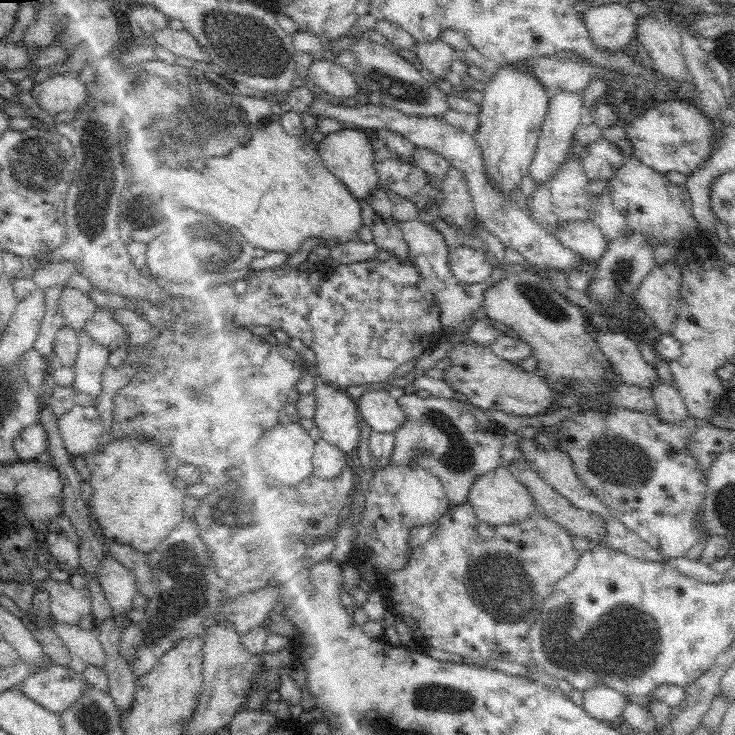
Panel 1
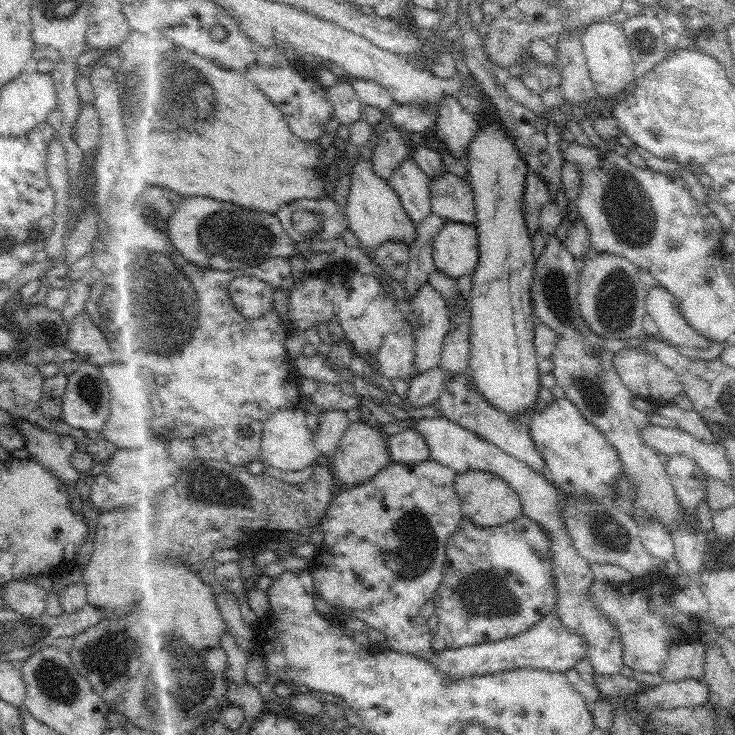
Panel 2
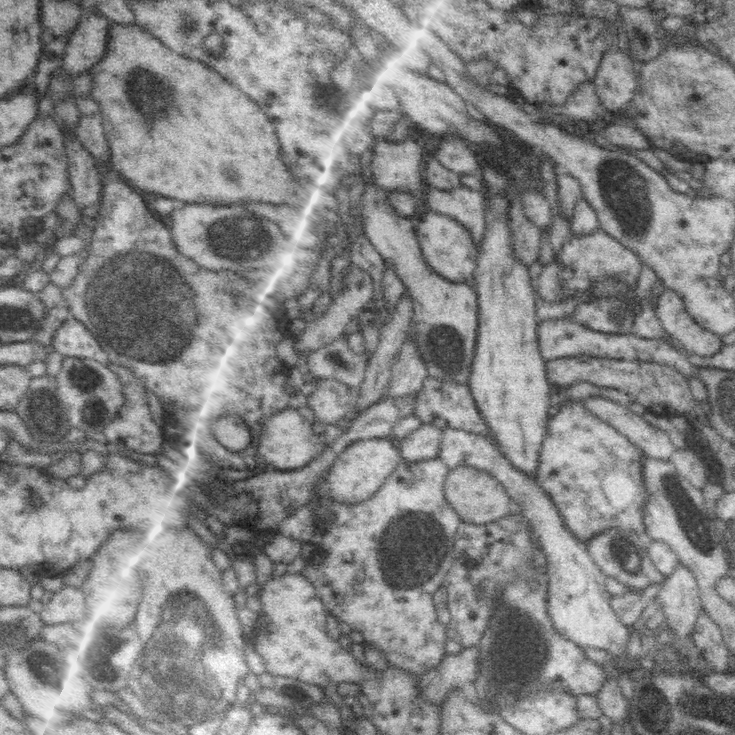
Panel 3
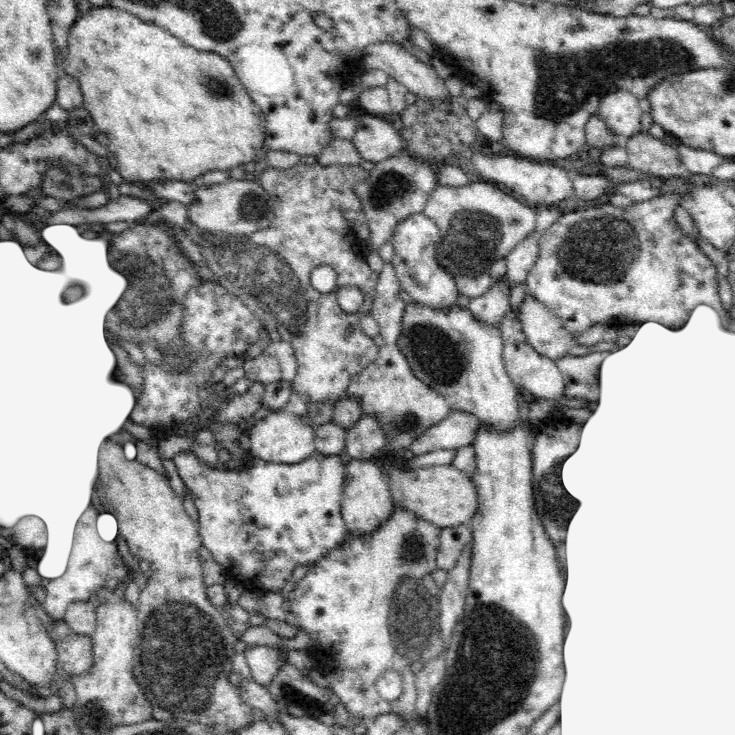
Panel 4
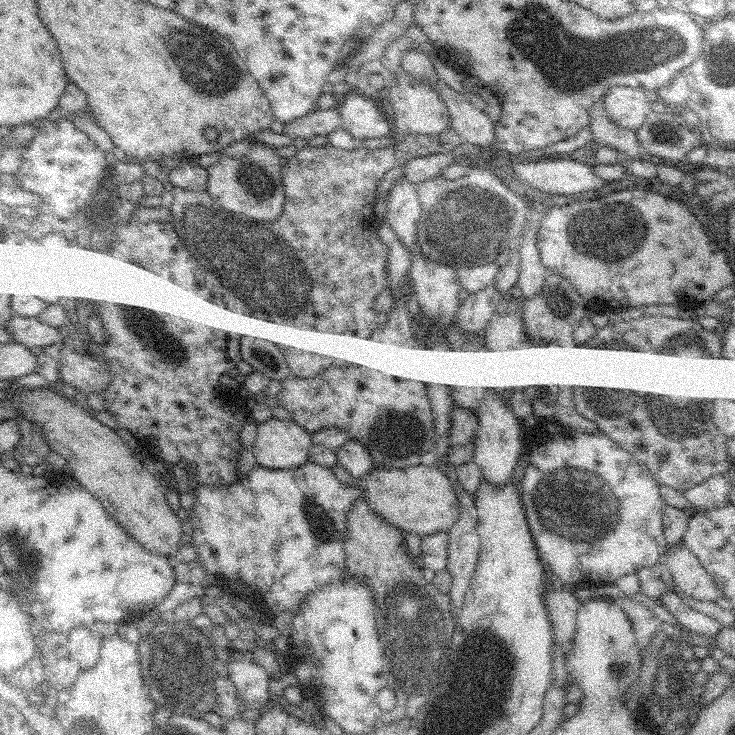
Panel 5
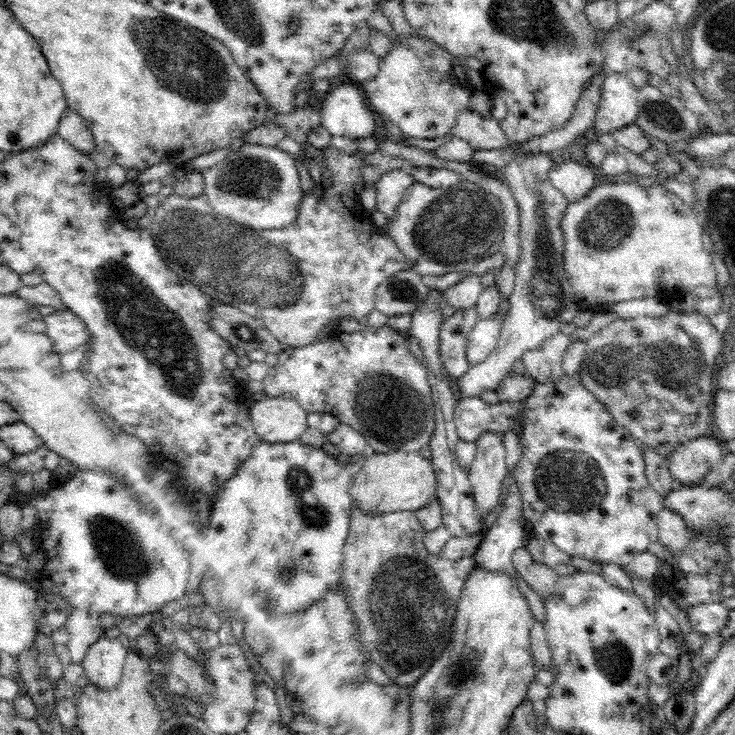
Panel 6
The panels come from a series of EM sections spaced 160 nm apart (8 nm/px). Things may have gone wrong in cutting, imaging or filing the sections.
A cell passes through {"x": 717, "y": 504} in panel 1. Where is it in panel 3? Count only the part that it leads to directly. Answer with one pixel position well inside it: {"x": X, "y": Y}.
{"x": 653, "y": 442}

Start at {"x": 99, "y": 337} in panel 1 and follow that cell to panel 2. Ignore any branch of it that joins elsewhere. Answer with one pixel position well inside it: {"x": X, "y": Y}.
{"x": 86, "y": 340}

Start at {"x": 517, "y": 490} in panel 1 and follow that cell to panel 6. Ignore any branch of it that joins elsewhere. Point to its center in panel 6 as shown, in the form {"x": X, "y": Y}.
{"x": 399, "y": 483}

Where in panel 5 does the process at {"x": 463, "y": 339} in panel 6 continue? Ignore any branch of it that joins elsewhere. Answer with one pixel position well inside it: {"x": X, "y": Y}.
{"x": 478, "y": 309}

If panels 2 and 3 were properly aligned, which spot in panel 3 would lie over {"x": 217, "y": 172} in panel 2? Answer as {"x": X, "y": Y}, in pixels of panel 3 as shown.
{"x": 214, "y": 183}

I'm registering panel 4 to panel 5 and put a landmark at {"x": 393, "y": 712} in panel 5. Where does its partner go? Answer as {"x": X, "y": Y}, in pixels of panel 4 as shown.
{"x": 395, "y": 696}

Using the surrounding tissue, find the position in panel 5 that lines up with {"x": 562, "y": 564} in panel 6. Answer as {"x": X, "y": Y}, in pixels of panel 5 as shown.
{"x": 565, "y": 583}

